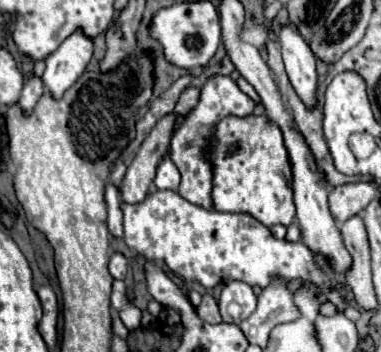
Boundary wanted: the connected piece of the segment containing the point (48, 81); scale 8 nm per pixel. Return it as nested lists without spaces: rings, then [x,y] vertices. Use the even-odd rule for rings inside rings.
[[[73,32],[61,46],[47,56],[47,68],[43,74],[45,88],[59,98],[87,68],[93,56],[93,40],[87,40],[83,32]]]

